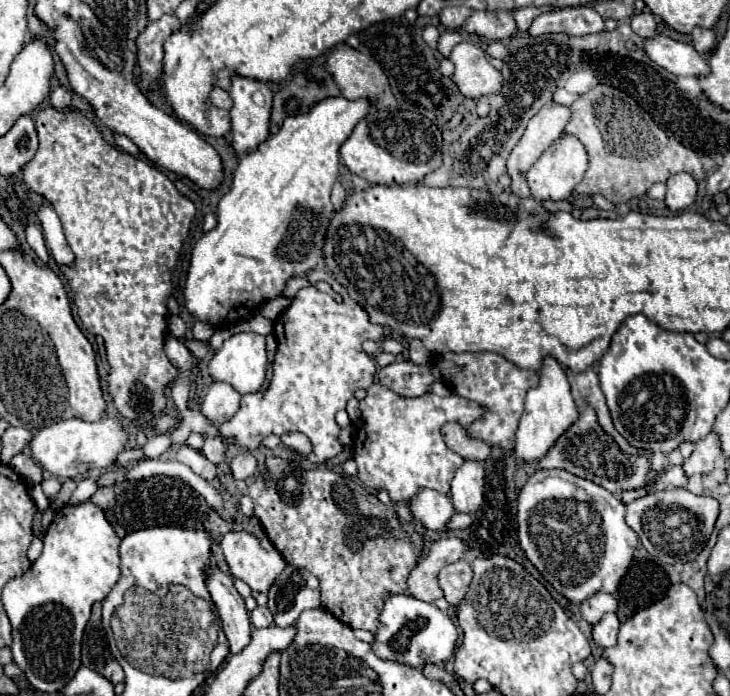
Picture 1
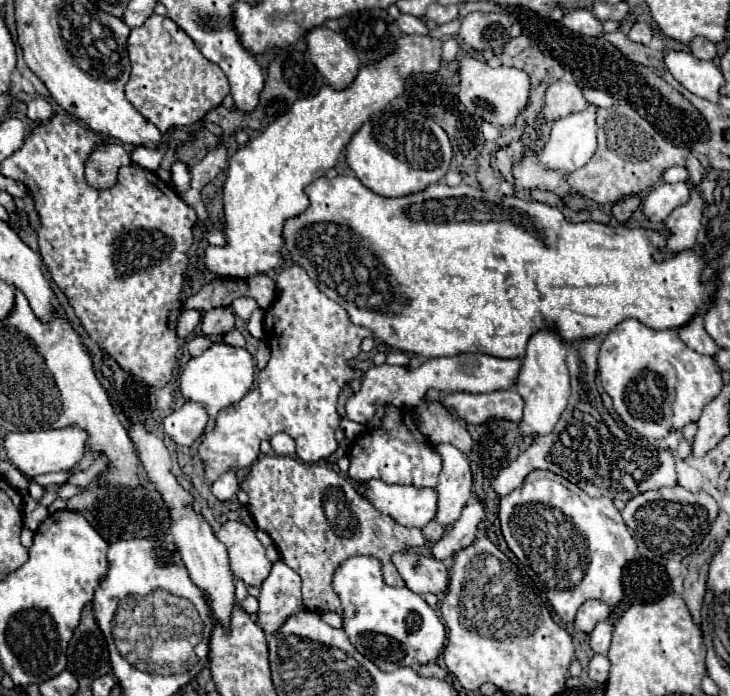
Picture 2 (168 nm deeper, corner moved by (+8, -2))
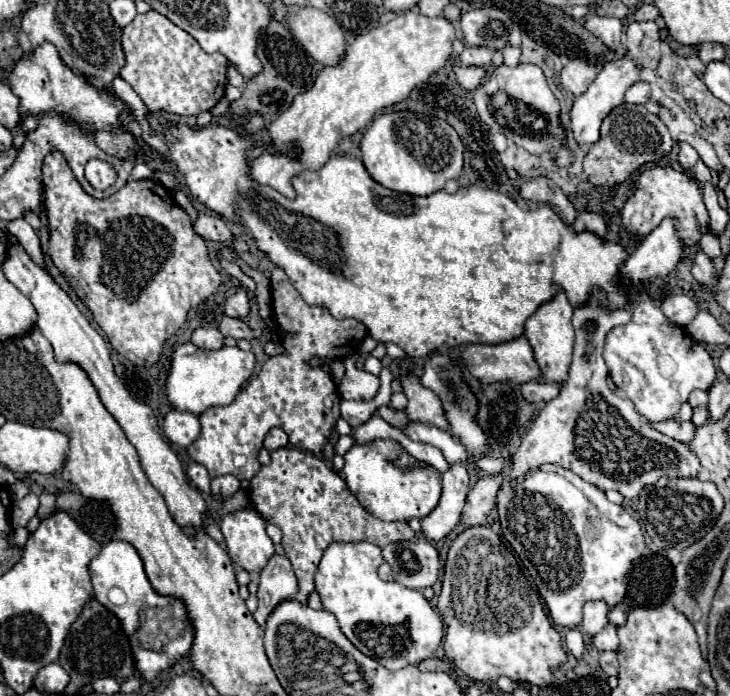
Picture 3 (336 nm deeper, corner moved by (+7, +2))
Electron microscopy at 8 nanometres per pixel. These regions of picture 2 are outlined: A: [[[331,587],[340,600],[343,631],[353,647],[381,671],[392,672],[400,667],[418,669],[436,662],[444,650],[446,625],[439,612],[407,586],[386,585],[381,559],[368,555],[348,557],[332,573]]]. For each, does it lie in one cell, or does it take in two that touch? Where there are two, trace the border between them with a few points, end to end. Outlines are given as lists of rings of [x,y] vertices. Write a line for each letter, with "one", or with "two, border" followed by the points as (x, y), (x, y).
A: one

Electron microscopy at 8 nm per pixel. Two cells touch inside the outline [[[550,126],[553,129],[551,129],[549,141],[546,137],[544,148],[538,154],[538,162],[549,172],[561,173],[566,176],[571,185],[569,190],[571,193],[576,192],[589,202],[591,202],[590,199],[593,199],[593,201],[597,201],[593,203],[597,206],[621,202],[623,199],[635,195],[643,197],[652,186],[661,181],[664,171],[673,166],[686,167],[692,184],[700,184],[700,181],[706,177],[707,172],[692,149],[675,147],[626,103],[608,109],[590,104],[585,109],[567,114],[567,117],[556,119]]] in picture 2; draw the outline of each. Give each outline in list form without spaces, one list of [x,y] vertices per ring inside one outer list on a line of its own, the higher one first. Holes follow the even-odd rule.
[[[626,103],[620,106],[599,108],[596,115],[598,125],[598,149],[583,167],[566,176],[571,185],[571,193],[577,193],[595,205],[614,204],[630,196],[643,195],[661,181],[666,169],[683,166],[689,171],[690,182],[700,184],[706,177],[706,170],[690,148],[675,147],[654,129]]]
[[[587,105],[585,109],[575,113],[567,114],[567,117],[556,119],[551,123],[551,135],[549,141],[546,137],[544,148],[538,154],[538,162],[546,170],[553,173],[561,173],[563,176],[571,174],[572,171],[580,169],[591,157],[595,155],[598,149],[597,131],[598,125],[596,115],[599,107],[597,105]]]

